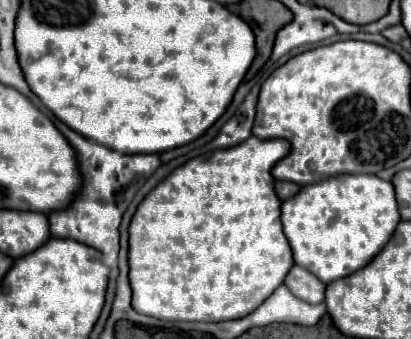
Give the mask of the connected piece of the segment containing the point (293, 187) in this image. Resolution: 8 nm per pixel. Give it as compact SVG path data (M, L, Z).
M275 182L275 192L277 192L277 196L279 196L281 200L287 200L289 196L297 194L299 188L301 188L301 186L297 186L297 184L293 184L293 182Z

